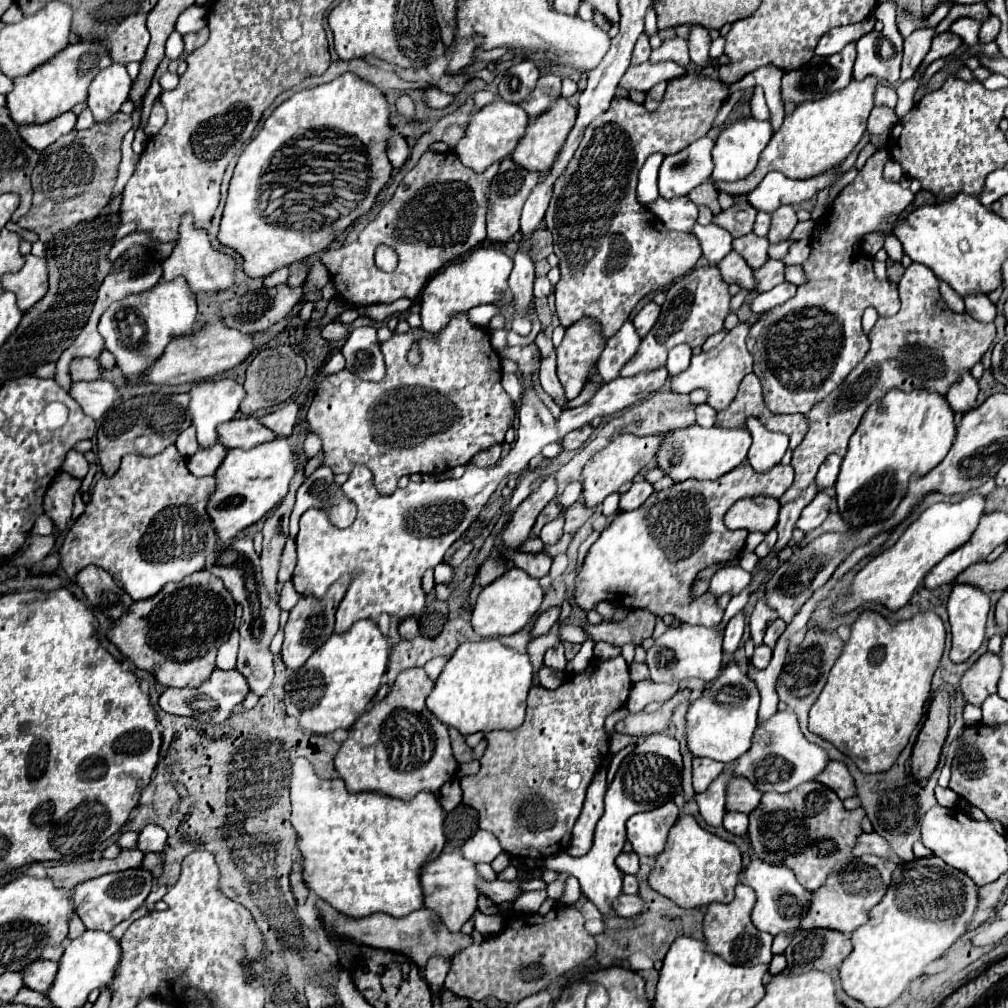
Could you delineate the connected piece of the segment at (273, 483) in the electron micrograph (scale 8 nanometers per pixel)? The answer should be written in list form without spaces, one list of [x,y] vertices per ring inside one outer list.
[[[276,438],[274,442],[266,442],[250,450],[240,450],[240,448],[228,450],[214,478],[216,478],[216,490],[210,496],[208,514],[214,532],[218,534],[218,540],[230,544],[240,530],[248,528],[264,514],[274,510],[286,496],[290,480],[294,478],[292,448],[286,438]]]

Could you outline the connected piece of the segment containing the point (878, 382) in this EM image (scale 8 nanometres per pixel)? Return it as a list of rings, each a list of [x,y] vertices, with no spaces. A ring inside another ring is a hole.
[[[912,264],[906,268],[898,292],[902,308],[896,316],[878,318],[870,336],[870,350],[864,360],[846,376],[846,380],[832,390],[810,414],[806,416],[808,432],[806,438],[794,448],[792,468],[795,476],[790,490],[782,494],[780,504],[792,502],[800,492],[814,480],[820,464],[826,460],[826,454],[844,456],[848,440],[856,430],[862,414],[872,402],[878,402],[890,388],[900,388],[910,392],[914,388],[926,388],[930,392],[946,394],[948,388],[960,378],[964,368],[972,368],[980,362],[982,354],[990,348],[996,328],[994,324],[984,324],[970,314],[952,312],[940,296],[940,280],[922,264]],[[880,368],[880,370],[878,370]]]

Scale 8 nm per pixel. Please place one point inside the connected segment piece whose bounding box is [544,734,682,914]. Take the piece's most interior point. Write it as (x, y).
(651, 774)

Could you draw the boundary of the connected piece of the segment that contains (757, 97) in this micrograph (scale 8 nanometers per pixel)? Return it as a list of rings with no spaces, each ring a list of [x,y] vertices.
[[[754,88],[754,96],[750,100],[750,110],[752,110],[752,116],[756,120],[768,120],[770,118],[770,110],[766,106],[766,100],[764,100],[764,90],[762,88]]]

